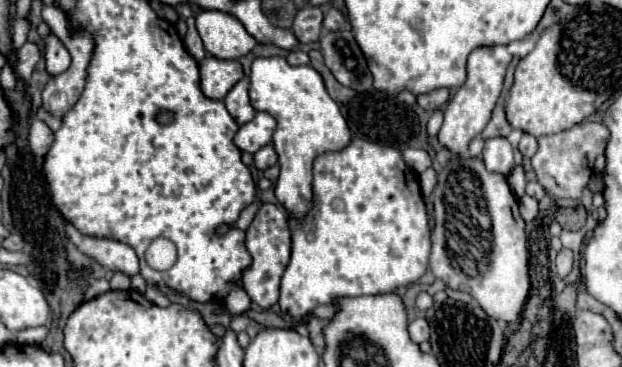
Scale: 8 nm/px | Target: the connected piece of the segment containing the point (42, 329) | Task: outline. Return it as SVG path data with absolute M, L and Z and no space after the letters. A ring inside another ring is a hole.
M39 326L39 328L25 328L17 334L19 344L41 344L49 332L49 326Z

